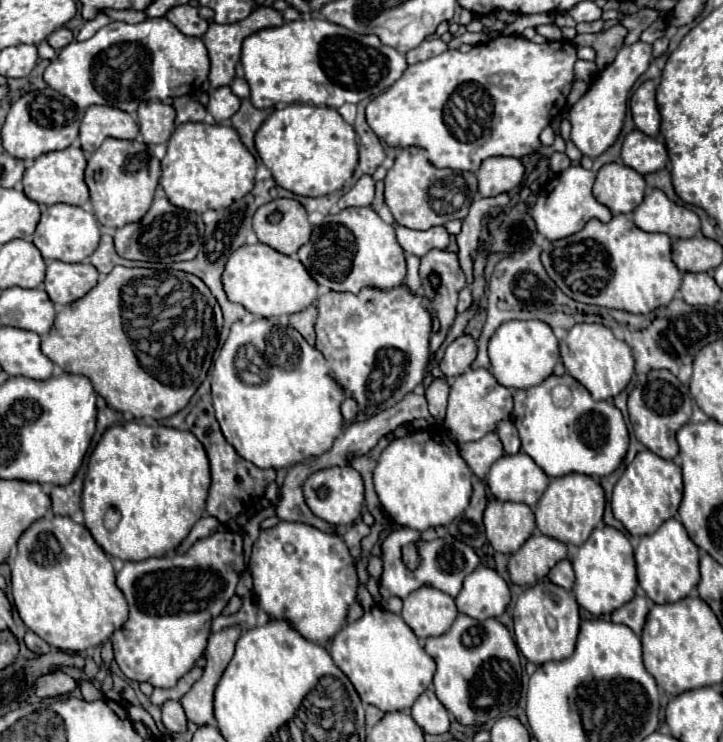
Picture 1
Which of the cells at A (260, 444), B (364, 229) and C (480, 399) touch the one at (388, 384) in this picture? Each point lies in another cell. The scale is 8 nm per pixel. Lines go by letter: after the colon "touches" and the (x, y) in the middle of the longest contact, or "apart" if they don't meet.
A: touches (330, 369)
B: touches (363, 288)
C: apart

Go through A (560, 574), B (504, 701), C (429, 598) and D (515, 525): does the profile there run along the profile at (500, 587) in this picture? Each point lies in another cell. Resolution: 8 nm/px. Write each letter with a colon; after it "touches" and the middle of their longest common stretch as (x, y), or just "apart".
A: apart
B: touches (475, 618)
C: touches (455, 606)
D: apart

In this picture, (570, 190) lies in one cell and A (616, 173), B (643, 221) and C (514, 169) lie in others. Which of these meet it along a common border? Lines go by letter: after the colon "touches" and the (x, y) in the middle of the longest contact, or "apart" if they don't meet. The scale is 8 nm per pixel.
A: touches (597, 199)
B: apart
C: apart

